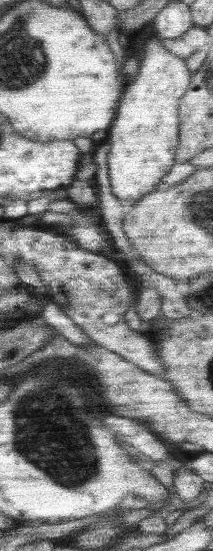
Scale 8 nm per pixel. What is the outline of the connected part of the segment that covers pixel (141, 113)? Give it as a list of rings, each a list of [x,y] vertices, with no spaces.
[[[156,34],[144,37],[143,49],[137,51],[145,56],[134,83],[127,84],[124,95],[117,103],[115,119],[109,127],[108,174],[113,195],[133,206],[141,197],[155,191],[161,179],[176,165],[179,147],[180,100],[193,81],[193,74],[181,60],[162,47],[162,38]]]

